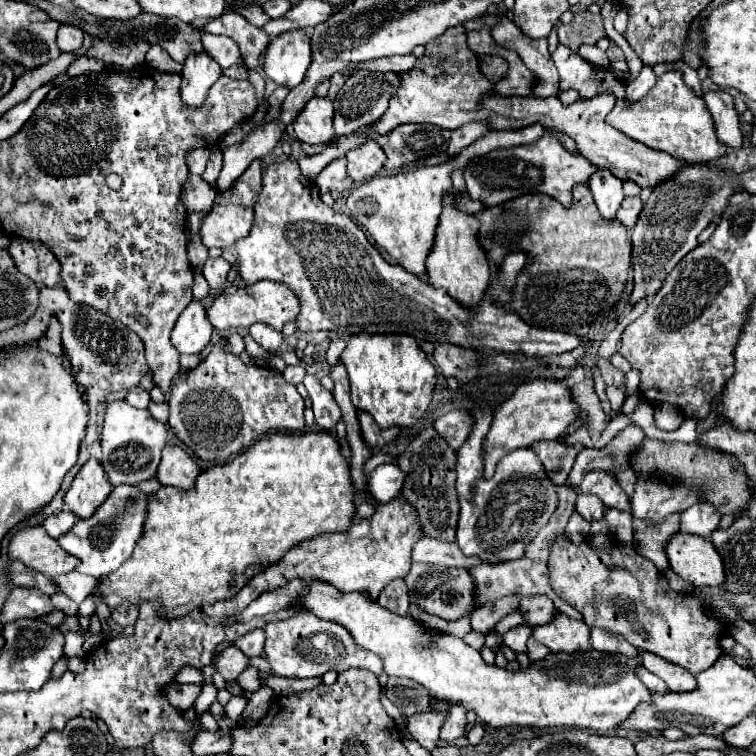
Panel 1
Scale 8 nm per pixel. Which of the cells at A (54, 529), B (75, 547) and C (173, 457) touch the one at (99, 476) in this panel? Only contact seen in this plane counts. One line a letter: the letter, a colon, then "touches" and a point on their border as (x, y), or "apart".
A: touches (72, 512)
B: touches (98, 507)
C: apart

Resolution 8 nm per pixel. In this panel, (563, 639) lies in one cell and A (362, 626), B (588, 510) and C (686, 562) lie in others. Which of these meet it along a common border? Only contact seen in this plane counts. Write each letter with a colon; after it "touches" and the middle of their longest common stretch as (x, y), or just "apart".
A: touches (571, 652)
B: apart
C: apart

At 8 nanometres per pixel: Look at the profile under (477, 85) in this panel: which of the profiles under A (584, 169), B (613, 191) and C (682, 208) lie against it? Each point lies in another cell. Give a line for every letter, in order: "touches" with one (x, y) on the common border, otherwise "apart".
A: touches (587, 159)
B: touches (611, 172)
C: touches (668, 178)

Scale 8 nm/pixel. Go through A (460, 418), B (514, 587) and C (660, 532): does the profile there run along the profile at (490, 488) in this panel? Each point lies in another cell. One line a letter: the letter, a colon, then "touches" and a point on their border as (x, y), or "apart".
A: touches (470, 431)
B: touches (534, 537)
C: apart

